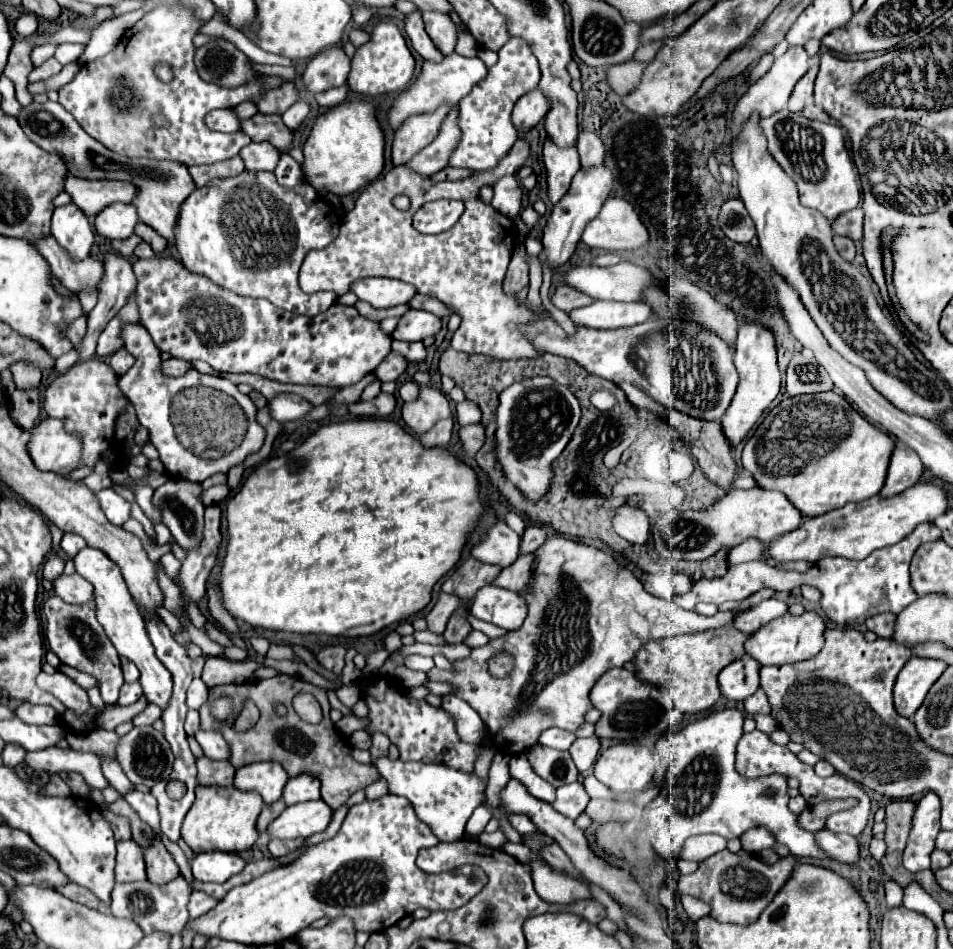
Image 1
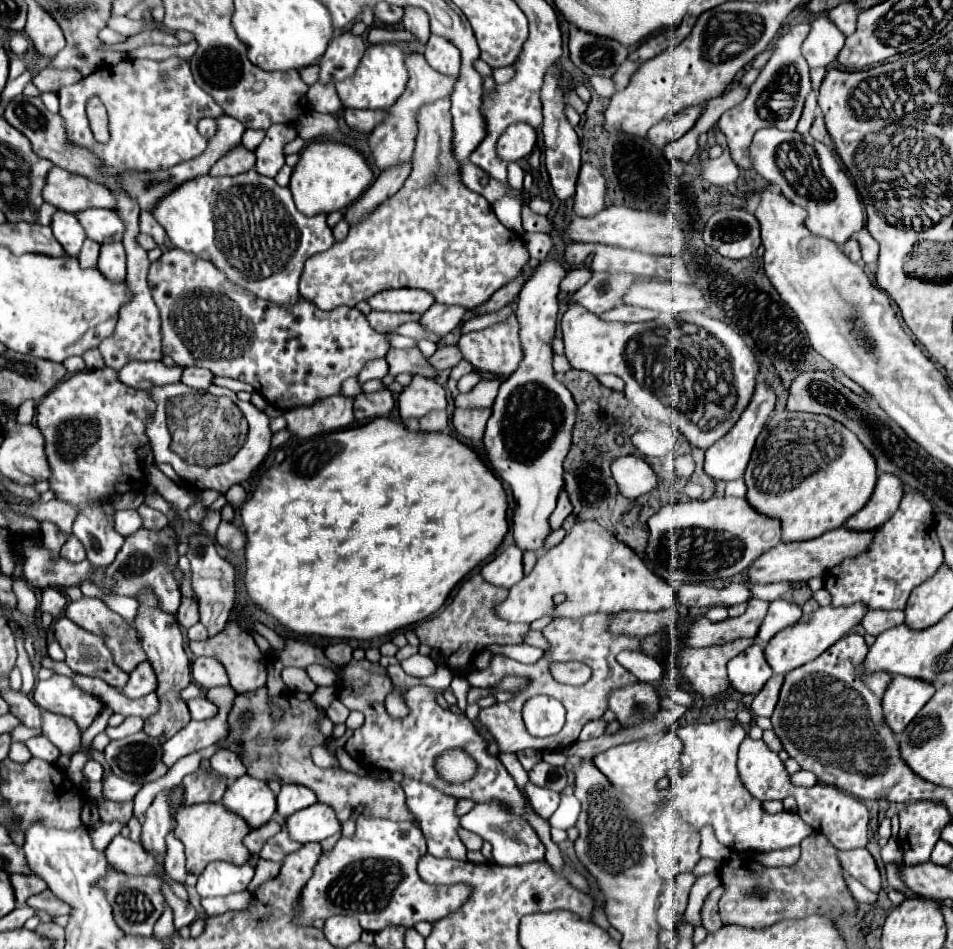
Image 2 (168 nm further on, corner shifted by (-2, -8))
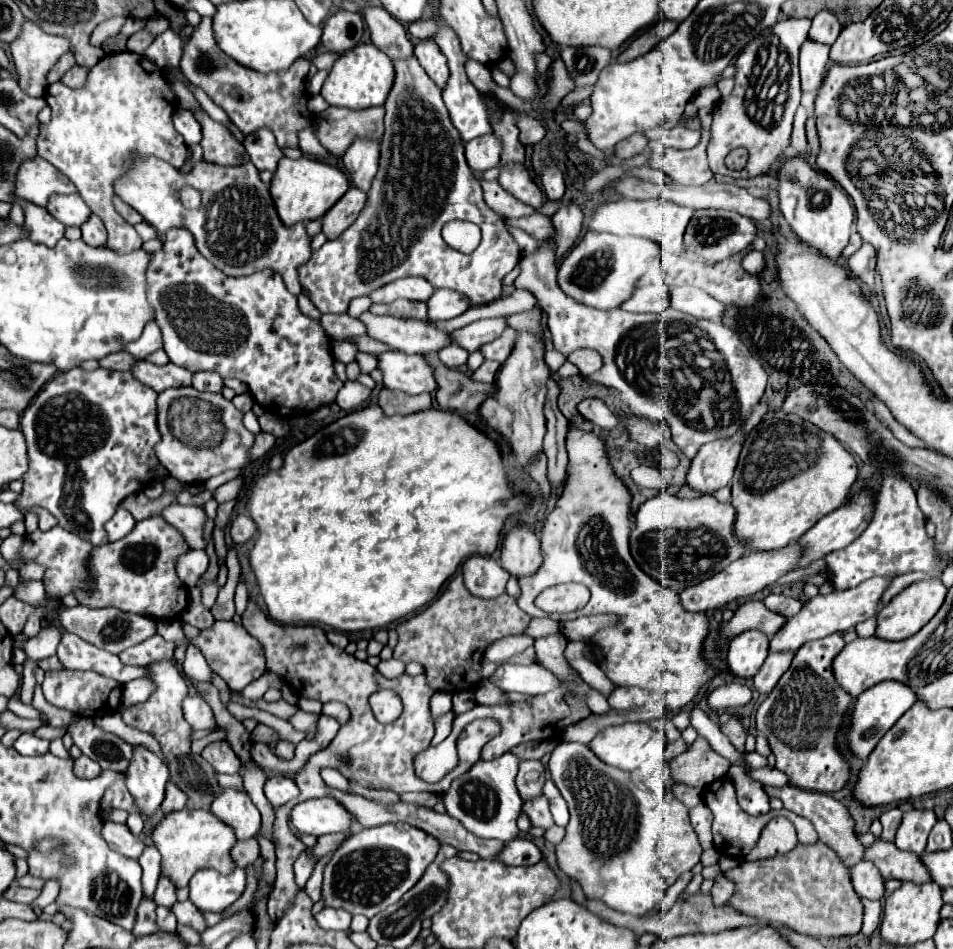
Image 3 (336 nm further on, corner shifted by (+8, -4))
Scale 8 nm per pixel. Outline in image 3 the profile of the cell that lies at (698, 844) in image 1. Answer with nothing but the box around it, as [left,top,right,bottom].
[690,804,714,850]

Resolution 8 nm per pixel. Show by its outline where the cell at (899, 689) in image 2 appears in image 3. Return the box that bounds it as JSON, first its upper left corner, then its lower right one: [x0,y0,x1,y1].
[850,682,916,758]

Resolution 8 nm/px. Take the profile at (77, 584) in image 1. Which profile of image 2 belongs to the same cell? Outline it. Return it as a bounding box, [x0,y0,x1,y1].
[64,598,146,672]

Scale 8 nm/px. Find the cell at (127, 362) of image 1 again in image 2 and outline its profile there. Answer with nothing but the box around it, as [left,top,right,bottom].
[118,362,184,390]

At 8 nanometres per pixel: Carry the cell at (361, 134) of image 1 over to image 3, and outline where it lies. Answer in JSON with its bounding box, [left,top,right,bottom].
[270,154,350,226]

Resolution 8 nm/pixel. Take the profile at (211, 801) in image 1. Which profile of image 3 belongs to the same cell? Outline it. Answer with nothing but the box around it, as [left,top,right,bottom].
[152,810,236,886]

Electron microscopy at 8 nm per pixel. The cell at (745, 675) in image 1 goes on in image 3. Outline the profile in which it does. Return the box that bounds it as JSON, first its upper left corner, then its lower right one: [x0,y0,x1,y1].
[728,630,768,680]

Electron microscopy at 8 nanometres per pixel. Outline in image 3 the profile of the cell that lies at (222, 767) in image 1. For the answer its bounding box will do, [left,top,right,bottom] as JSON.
[160,780,188,814]

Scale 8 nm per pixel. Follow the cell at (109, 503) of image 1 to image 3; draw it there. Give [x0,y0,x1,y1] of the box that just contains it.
[106,508,136,542]

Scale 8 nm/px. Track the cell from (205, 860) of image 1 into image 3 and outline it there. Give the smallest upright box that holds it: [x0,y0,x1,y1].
[190,868,246,912]

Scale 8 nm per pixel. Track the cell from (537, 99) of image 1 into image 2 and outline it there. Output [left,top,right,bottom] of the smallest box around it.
[496,124,536,162]

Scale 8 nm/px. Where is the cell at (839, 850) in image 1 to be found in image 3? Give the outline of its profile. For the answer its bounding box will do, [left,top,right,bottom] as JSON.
[850,860,884,900]

